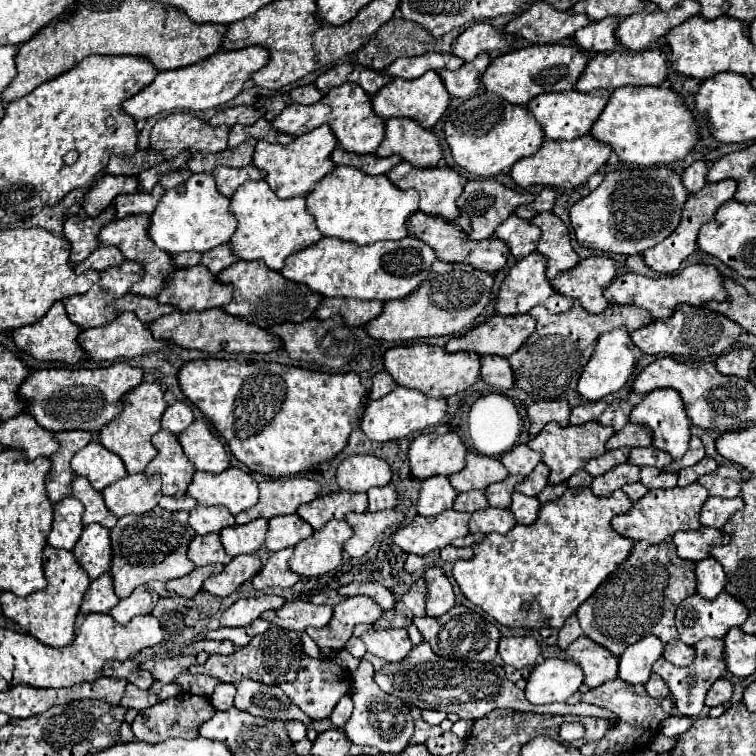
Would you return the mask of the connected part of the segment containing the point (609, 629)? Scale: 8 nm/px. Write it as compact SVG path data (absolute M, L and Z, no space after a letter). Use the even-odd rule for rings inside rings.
M634 542L628 558L594 590L594 594L578 608L578 618L584 636L592 638L614 656L620 656L626 646L642 636L654 634L664 646L664 658L676 666L692 662L692 646L684 646L674 626L678 604L696 592L694 562L682 560L672 542L648 544Z

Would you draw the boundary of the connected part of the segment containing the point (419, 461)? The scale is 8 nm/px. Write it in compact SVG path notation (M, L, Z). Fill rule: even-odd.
M446 432L442 436L418 434L408 450L410 472L418 480L438 474L450 476L464 468L466 452L468 450L456 432Z

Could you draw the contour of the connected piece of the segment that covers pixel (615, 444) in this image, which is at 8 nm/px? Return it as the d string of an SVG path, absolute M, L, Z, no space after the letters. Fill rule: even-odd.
M626 424L622 430L614 432L614 436L606 442L606 450L616 450L616 448L624 448L624 446L650 446L652 444L652 436L648 428L636 426L636 424Z

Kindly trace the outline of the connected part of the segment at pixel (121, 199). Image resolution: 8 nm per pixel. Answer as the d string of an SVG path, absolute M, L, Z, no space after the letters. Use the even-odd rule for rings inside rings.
M156 184L156 188L150 194L120 194L114 200L114 208L116 208L116 218L126 218L132 214L152 214L152 208L156 208L160 196L164 194L164 188L160 184Z

